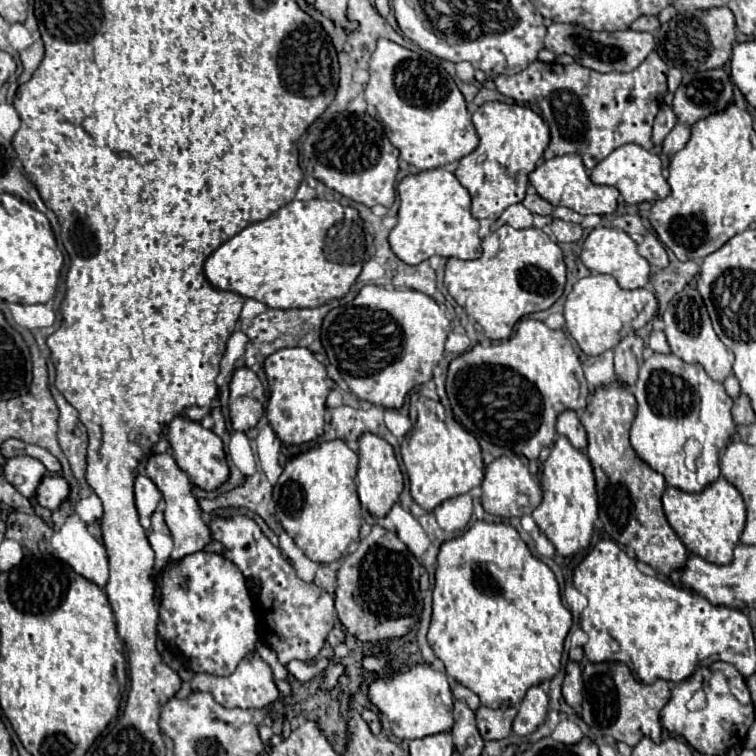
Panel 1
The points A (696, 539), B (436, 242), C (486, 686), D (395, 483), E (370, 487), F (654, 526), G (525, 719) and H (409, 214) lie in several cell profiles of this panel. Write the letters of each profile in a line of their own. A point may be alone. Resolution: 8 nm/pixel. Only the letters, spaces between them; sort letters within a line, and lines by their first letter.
A
B H
C
D E
F
G

